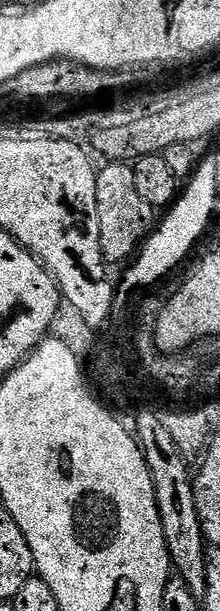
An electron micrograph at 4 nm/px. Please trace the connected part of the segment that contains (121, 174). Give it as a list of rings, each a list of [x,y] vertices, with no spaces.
[[[110,162],[95,171],[92,187],[92,208],[98,211],[98,251],[107,265],[113,266],[121,260],[129,261],[135,255],[146,228],[147,205],[140,198],[134,185],[133,169],[126,162]]]

